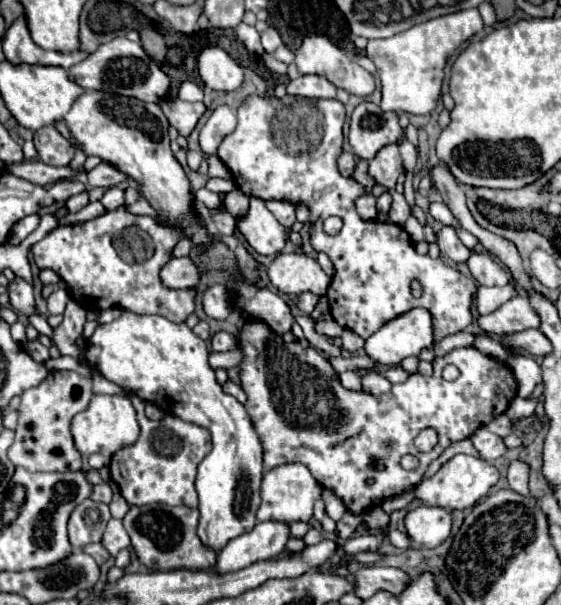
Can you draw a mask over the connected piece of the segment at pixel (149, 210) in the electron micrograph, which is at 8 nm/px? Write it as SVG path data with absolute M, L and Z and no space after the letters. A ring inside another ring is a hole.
M136 200L134 204L124 204L124 208L132 214L146 214L146 216L158 216L158 212L146 202L146 200Z

